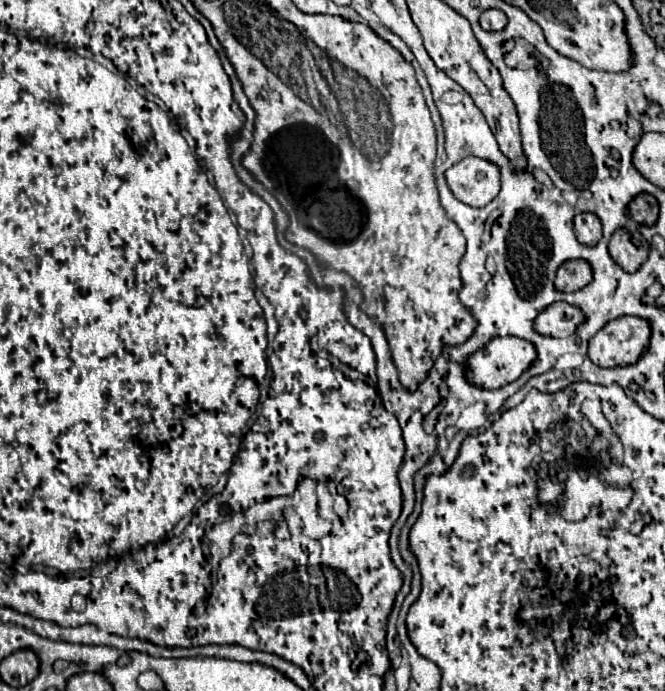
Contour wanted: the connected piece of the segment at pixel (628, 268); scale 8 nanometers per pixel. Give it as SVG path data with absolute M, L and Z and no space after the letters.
M619 228L609 242L609 254L625 272L637 272L647 260L649 248L645 248L645 244L637 244L627 228Z

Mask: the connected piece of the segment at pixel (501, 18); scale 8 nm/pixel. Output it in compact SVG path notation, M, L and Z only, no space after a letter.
M485 10L481 14L481 28L483 30L503 30L507 24L507 16L501 10Z

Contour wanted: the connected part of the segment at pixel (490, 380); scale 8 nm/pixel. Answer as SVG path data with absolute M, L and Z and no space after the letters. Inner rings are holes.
M507 336L507 338L493 338L489 340L481 350L469 354L467 358L467 368L465 368L465 378L469 384L481 388L481 390L495 390L501 388L513 380L517 380L525 368L529 368L529 364L533 364L533 356L537 356L533 344L529 344L527 340L515 338L515 336Z

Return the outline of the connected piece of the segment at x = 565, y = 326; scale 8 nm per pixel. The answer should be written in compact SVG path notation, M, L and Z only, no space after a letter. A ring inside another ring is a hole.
M555 302L547 306L533 322L533 328L541 336L549 338L567 338L577 330L577 324L585 320L583 312L579 308L573 308L565 302Z

